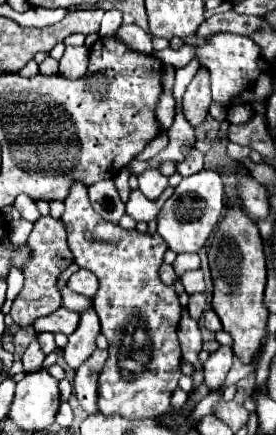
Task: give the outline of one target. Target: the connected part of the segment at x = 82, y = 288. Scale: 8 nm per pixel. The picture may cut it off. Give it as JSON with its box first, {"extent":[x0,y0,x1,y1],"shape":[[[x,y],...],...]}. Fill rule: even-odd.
{"extent":[67,269,99,297],"shape":[[[79,269],[77,273],[73,273],[67,281],[67,287],[75,293],[81,293],[85,297],[93,297],[95,291],[99,289],[99,279],[95,279],[95,273],[87,271],[87,269]]]}

